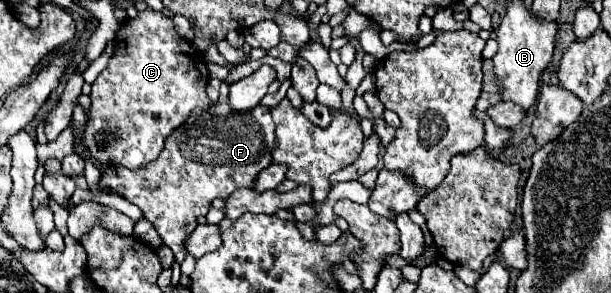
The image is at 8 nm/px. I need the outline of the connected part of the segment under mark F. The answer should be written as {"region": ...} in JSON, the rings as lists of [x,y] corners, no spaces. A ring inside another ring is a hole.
{"region":[[[221,84],[217,106],[199,108],[177,128],[161,150],[159,158],[145,168],[107,168],[101,176],[101,188],[111,188],[119,196],[139,206],[145,218],[155,226],[161,240],[173,250],[177,262],[183,262],[185,236],[197,226],[197,218],[209,212],[213,198],[227,198],[241,186],[251,186],[261,168],[271,164],[273,120],[269,108],[255,106],[251,112],[233,112],[227,104],[229,84]],[[195,154],[195,158],[185,156]],[[117,170],[117,172],[115,172]]]}

